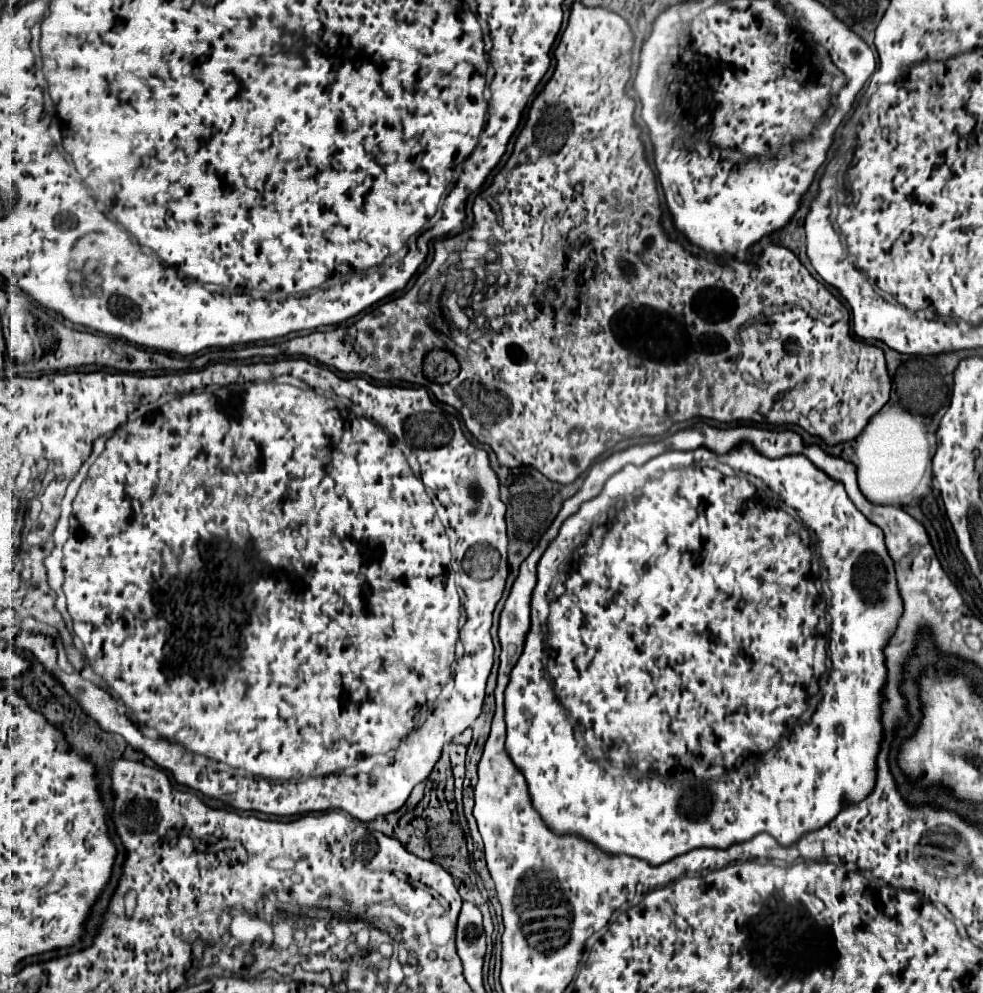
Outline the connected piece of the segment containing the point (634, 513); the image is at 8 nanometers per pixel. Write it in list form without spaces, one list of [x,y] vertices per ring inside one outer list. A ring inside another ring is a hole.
[[[743,443],[739,449],[733,449],[727,457],[715,457],[715,463],[729,465],[737,475],[743,475],[743,477],[759,477],[771,491],[777,493],[779,499],[775,501],[787,503],[797,511],[799,521],[795,521],[789,513],[785,513],[779,507],[765,505],[763,493],[757,493],[753,483],[747,483],[745,489],[739,489],[739,477],[737,475],[725,477],[719,473],[719,469],[679,469],[679,473],[671,469],[671,473],[663,473],[663,477],[659,477],[655,485],[647,485],[647,489],[643,489],[639,497],[635,497],[635,483],[623,481],[623,471],[619,471],[615,475],[615,481],[605,485],[603,493],[583,503],[581,509],[563,523],[559,537],[551,543],[551,547],[541,557],[537,565],[537,584],[531,601],[533,608],[539,609],[541,621],[537,619],[537,625],[533,625],[533,629],[529,631],[525,651],[519,657],[515,669],[511,671],[511,683],[505,693],[505,723],[507,723],[505,747],[513,763],[525,775],[529,785],[529,795],[533,799],[533,807],[539,811],[543,821],[557,835],[567,835],[567,833],[583,835],[585,839],[591,839],[599,849],[607,853],[631,855],[651,865],[667,863],[677,855],[683,855],[697,847],[725,849],[727,845],[731,847],[735,843],[749,841],[757,833],[769,833],[781,845],[793,845],[799,837],[803,837],[803,833],[815,831],[827,825],[829,821],[833,821],[835,815],[839,813],[839,807],[843,807],[845,803],[863,801],[875,785],[875,763],[877,763],[881,731],[883,731],[881,729],[881,703],[883,703],[881,689],[887,677],[883,649],[891,633],[895,631],[897,619],[901,615],[901,597],[897,591],[893,561],[885,549],[883,531],[877,529],[877,525],[873,525],[871,521],[867,521],[863,513],[859,513],[859,509],[847,497],[843,485],[839,485],[837,481],[829,481],[829,477],[825,477],[825,473],[819,473],[819,469],[815,469],[815,465],[807,461],[807,457],[795,455],[795,457],[767,459],[755,453],[751,445]],[[815,553],[819,553],[819,559],[827,569],[825,583],[831,589],[831,607],[829,607],[831,671],[827,681],[833,681],[833,685],[825,685],[819,709],[811,715],[811,721],[805,723],[805,731],[797,731],[801,725],[799,717],[807,711],[809,699],[819,693],[819,679],[827,673],[827,639],[825,639],[827,603],[821,593],[821,581],[817,579],[819,567],[815,563]],[[550,602],[551,615],[547,623],[543,615],[549,614]],[[683,753],[699,753],[699,755],[689,755],[685,759],[687,767],[683,769]],[[715,769],[737,769],[737,771],[735,775],[721,777],[721,781],[725,781],[725,787],[723,787],[719,781],[715,783]],[[699,777],[709,781],[707,789],[711,789],[715,803],[711,805],[707,815],[687,817],[679,809],[679,801],[683,800],[685,789],[689,785],[695,785],[693,781],[697,781]],[[761,783],[765,785],[763,797],[759,795]]]

